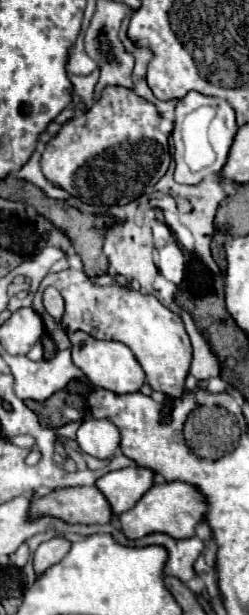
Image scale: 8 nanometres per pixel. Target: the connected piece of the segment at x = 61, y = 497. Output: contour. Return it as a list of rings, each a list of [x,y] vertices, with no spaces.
[[[94,485],[66,487],[34,499],[32,515],[54,515],[68,523],[110,523],[112,507]]]

